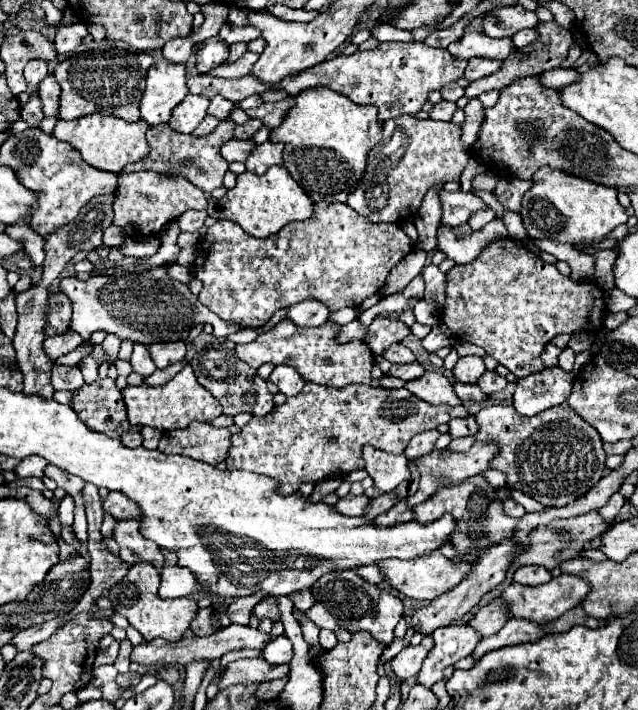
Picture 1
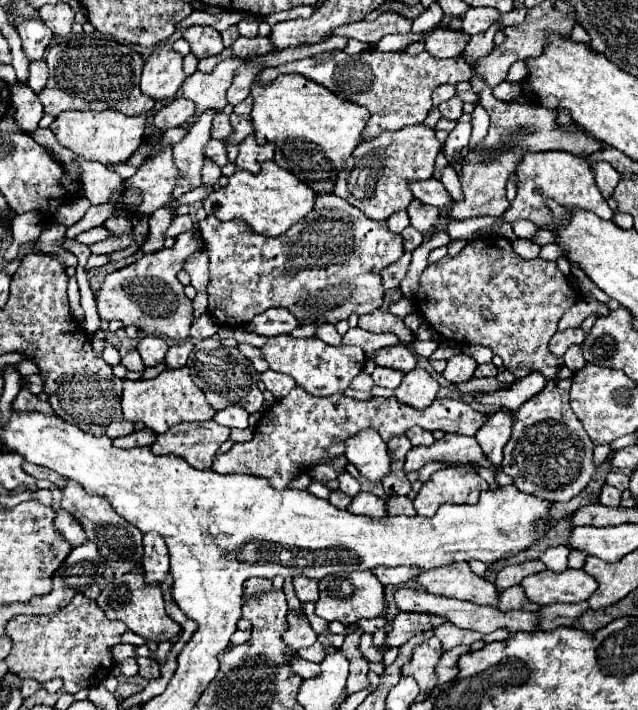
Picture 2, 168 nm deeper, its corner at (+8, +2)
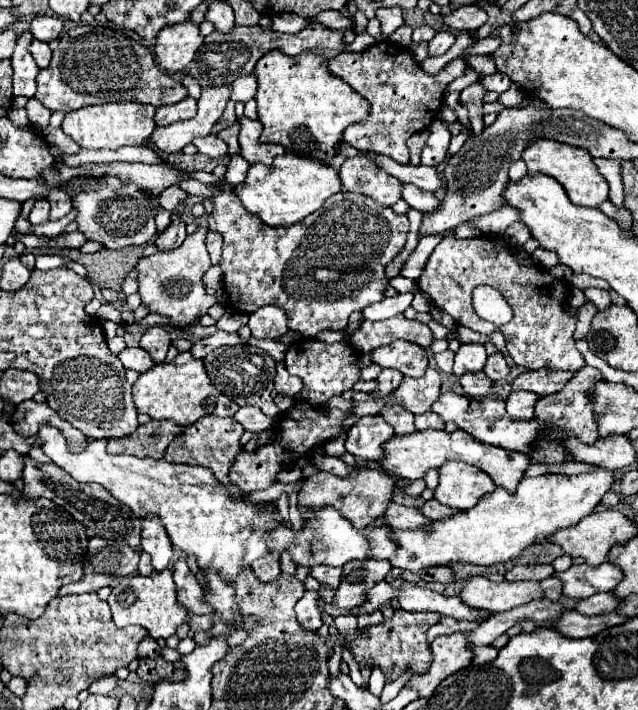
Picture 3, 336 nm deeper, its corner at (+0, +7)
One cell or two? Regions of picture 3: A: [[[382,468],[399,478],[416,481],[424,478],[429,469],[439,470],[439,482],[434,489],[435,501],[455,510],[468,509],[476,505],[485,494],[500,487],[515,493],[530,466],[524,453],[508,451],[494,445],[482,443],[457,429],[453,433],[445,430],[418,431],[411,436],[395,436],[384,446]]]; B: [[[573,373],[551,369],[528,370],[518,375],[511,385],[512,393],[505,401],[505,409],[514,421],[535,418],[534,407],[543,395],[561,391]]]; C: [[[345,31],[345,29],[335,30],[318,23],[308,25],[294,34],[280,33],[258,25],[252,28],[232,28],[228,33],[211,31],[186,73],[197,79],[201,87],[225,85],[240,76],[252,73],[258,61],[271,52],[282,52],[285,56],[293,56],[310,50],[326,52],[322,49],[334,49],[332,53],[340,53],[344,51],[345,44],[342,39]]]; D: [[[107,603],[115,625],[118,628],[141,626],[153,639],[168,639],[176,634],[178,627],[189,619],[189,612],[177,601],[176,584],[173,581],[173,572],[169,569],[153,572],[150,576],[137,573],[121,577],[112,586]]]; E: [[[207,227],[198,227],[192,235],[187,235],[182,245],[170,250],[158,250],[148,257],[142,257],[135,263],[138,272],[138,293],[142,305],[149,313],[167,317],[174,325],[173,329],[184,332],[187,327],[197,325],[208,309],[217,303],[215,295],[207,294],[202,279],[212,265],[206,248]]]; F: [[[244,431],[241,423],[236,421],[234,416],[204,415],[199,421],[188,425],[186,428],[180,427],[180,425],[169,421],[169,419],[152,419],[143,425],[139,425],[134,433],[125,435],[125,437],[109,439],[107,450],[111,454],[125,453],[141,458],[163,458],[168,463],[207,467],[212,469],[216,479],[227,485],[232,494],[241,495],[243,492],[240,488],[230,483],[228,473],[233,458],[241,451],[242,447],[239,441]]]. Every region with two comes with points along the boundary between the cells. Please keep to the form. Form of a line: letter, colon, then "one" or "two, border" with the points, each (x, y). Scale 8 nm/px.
A: two, border (439, 470), (448, 460), (463, 460), (480, 468), (496, 486)
B: two, border (512, 391), (522, 389), (541, 395)
C: one
D: one
E: one
F: two, border (183, 428), (167, 445), (163, 452), (163, 457)

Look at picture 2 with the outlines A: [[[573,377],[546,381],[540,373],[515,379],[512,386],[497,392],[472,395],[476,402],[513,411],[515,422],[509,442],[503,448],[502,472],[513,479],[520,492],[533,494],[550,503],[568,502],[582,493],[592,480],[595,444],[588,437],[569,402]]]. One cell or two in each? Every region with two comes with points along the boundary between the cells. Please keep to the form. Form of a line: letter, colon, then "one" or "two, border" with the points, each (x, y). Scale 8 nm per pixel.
A: two, border (547, 381), (534, 396), (524, 401), (513, 411)

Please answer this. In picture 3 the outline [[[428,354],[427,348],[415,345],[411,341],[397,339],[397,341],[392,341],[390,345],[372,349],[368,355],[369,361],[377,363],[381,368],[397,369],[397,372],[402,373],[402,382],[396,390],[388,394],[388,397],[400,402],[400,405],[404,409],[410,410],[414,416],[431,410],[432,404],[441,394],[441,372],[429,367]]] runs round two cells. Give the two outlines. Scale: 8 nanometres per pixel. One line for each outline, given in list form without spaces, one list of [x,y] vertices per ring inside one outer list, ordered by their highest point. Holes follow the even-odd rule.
[[[397,339],[390,345],[372,349],[369,361],[377,363],[381,368],[397,369],[402,376],[419,378],[424,375],[428,362],[429,350],[411,341]]]
[[[428,366],[419,378],[403,376],[400,385],[388,397],[400,402],[404,409],[416,416],[431,410],[432,404],[440,397],[441,383],[441,372]]]

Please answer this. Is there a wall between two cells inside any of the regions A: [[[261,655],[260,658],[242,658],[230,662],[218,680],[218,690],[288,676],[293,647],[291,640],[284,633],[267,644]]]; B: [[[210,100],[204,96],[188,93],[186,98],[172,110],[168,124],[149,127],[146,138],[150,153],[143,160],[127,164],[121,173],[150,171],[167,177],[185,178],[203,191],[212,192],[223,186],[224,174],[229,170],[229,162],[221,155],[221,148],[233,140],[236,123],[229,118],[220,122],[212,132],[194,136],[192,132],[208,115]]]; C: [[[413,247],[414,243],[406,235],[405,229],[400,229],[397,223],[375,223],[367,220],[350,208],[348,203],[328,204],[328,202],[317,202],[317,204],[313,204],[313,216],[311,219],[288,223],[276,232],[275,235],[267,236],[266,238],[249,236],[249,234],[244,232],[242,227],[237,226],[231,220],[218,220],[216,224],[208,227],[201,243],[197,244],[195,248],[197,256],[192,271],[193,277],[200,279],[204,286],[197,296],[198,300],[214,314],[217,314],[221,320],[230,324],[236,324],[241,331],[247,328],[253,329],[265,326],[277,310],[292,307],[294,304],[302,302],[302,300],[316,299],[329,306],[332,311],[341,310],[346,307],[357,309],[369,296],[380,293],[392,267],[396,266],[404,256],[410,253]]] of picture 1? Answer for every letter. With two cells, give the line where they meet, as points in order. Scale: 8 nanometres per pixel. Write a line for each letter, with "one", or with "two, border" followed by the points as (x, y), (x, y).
A: two, border (260, 657), (270, 663), (288, 664)
B: two, border (168, 123), (177, 131), (191, 134)
C: one

